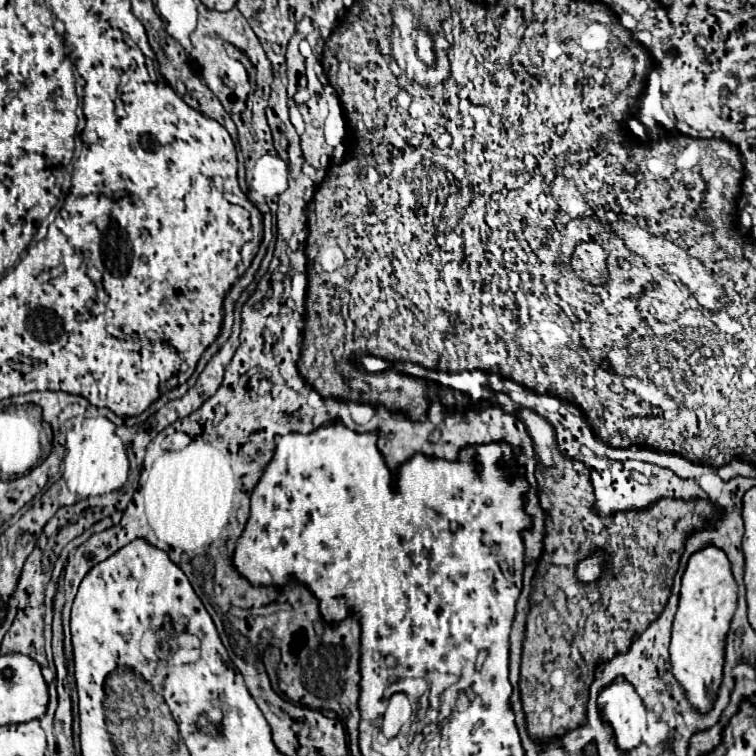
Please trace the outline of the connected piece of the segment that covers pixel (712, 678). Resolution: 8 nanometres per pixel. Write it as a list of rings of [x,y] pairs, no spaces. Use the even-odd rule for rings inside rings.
[[[711,545],[691,555],[683,575],[679,609],[673,621],[669,663],[671,673],[683,687],[687,701],[697,713],[711,711],[717,699],[717,691],[723,679],[725,637],[729,633],[735,607],[737,607],[737,585],[731,575],[731,563],[727,561],[725,553]]]

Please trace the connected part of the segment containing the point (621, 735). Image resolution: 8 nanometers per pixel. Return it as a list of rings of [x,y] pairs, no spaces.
[[[617,679],[603,689],[599,695],[599,707],[603,709],[603,717],[615,729],[619,749],[629,751],[641,743],[641,735],[647,729],[647,711],[641,697],[627,681]]]

